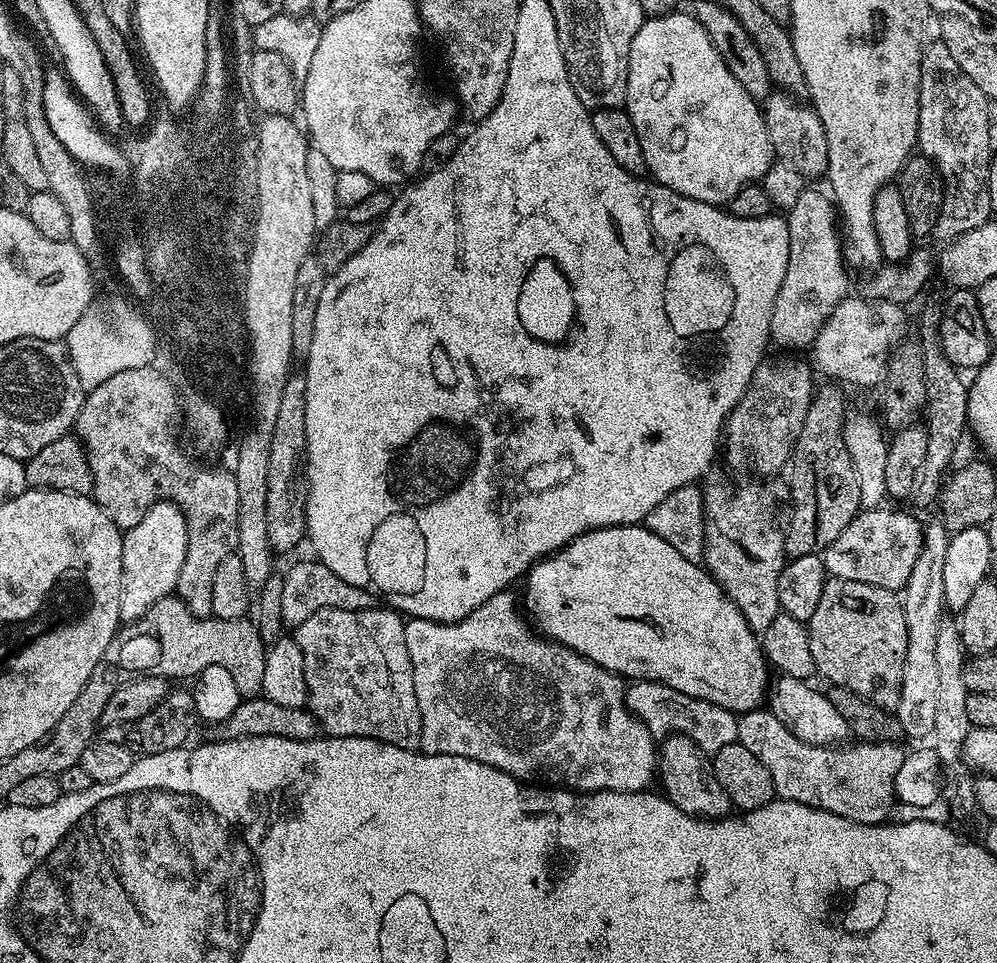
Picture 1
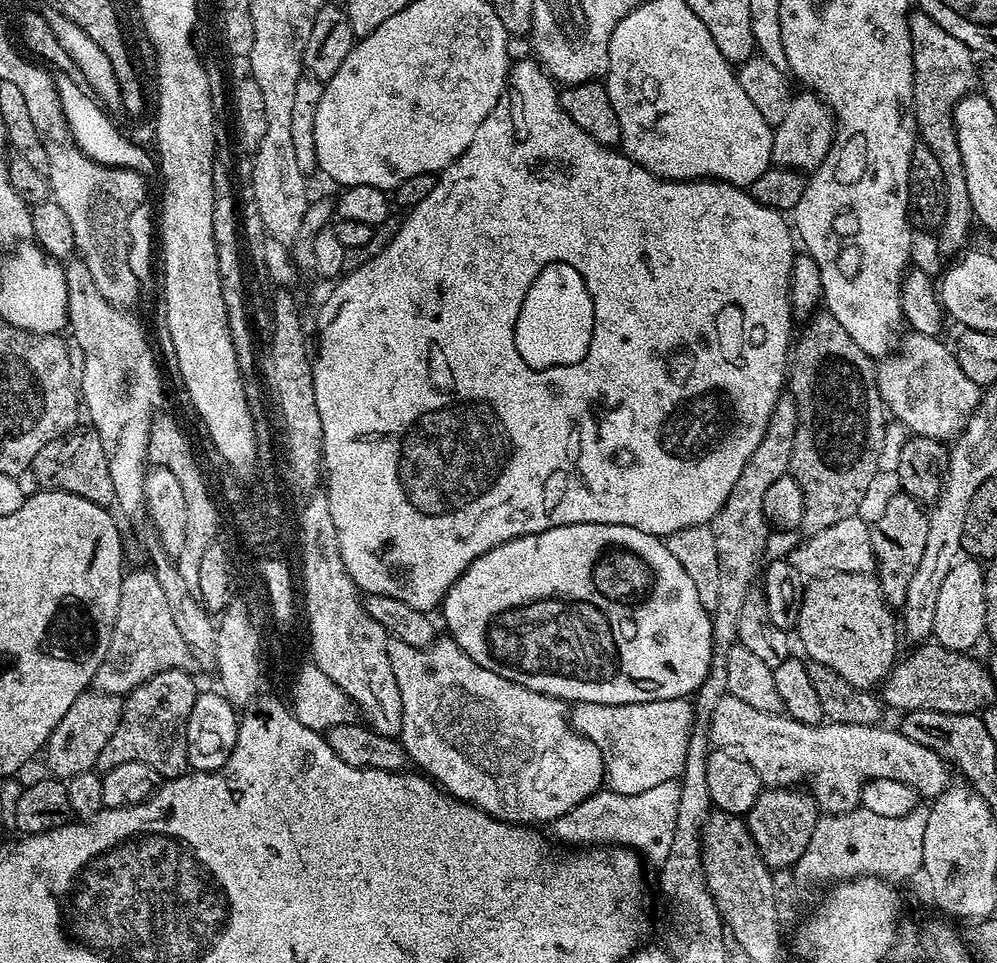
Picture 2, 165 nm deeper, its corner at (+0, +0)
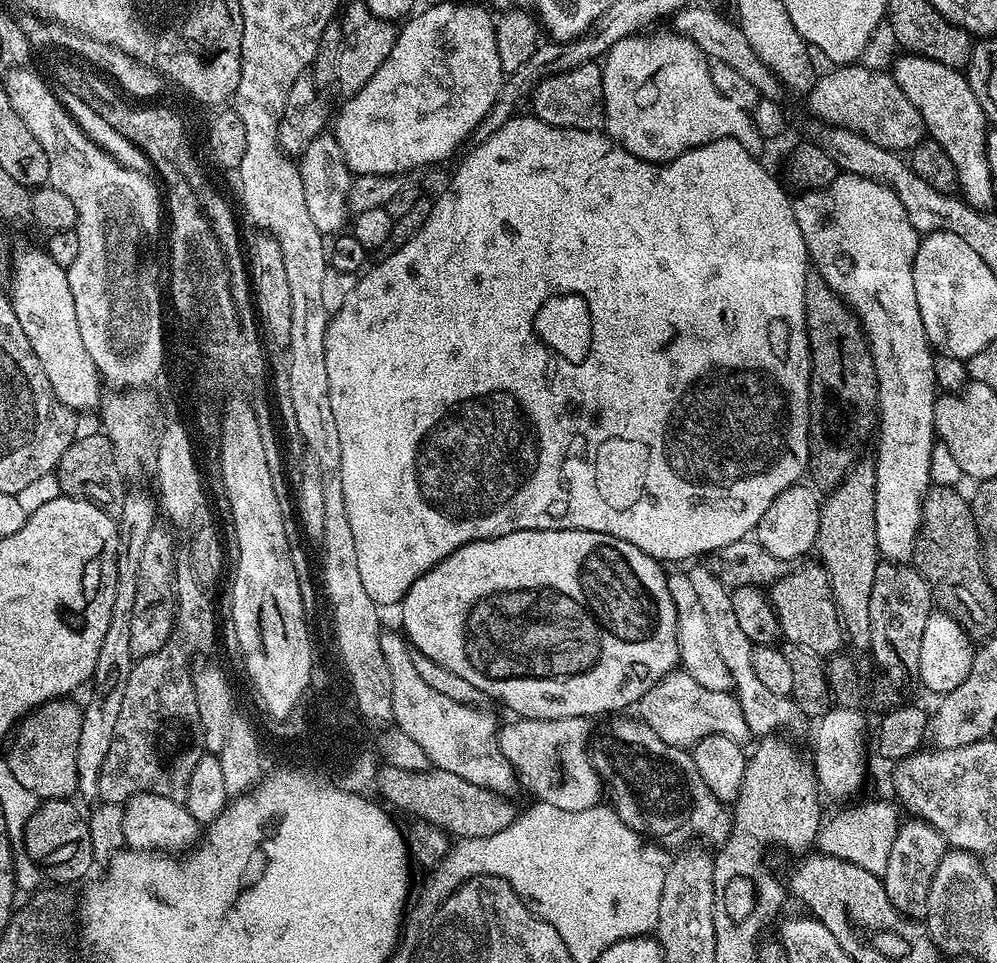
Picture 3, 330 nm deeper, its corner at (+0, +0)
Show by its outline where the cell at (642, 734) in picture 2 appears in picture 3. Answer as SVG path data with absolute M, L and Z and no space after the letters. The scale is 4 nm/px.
M589 717L513 721L499 729L500 749L512 763L519 783L525 784L539 803L558 806L558 810L590 810L601 803L602 781L590 755L594 724Z

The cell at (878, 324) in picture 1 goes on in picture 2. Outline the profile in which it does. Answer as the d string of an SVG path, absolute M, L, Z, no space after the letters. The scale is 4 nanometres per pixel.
M914 331L907 335L900 352L881 359L876 370L876 385L885 409L891 415L893 412L909 433L941 442L955 441L980 404L981 385L962 374L955 351L949 345L947 348L943 339Z

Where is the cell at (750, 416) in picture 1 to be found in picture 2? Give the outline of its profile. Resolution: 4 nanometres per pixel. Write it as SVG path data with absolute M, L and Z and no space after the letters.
M782 396L778 403L776 404L776 408L774 410L774 414L771 416L771 422L767 426L767 432L764 435L764 439L762 442L759 443L758 450L755 451L755 454L751 456L750 462L746 464L746 466L743 468L742 474L739 475L738 482L735 483L734 489L730 492L730 494L727 496L726 502L723 504L722 510L716 515L713 520L710 521L710 527L712 530L712 533L714 534L714 544L717 547L717 557L718 557L718 579L719 579L719 586L718 589L718 606L712 610L712 642L713 642L713 653L715 654L715 657L720 660L725 660L729 656L730 648L734 643L738 642L737 634L738 634L738 619L741 617L742 612L742 606L745 605L745 599L749 595L749 593L752 591L753 587L753 580L754 576L758 574L758 568L756 572L756 566L758 564L757 560L760 556L759 552L760 550L764 549L766 546L766 542L768 540L768 529L770 529L770 524L765 516L765 513L763 512L763 506L764 506L764 497L765 493L768 491L768 487L770 487L773 482L778 480L778 478L787 475L787 472L789 471L789 460L792 457L793 452L793 438L794 434L796 433L796 424L797 424L797 410L796 410L796 403L790 396Z

